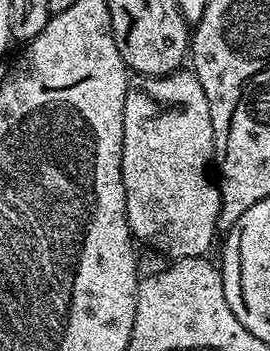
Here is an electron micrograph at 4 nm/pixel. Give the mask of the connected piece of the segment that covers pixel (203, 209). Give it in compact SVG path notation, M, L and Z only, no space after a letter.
M178 70L169 76L138 76L134 75L129 81L129 89L127 90L127 98L123 102L123 154L121 155L121 173L123 174L123 186L125 187L125 197L127 198L127 218L129 219L129 230L133 233L138 241L141 240L145 244L150 244L157 252L162 252L163 255L169 256L173 260L179 258L191 258L192 256L205 256L208 253L208 248L212 246L213 239L219 236L219 229L217 226L217 219L219 218L219 210L221 209L221 189L209 177L209 168L211 172L211 165L214 163L215 153L213 151L213 131L211 130L211 110L207 110L207 94L203 94L203 86L199 86L199 78L193 75L189 70Z

